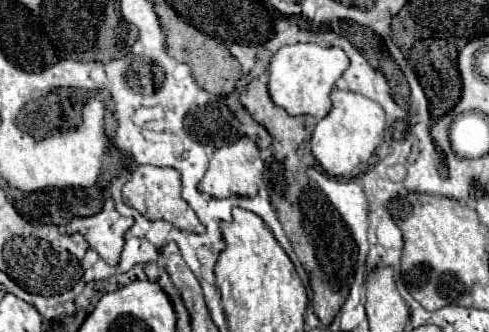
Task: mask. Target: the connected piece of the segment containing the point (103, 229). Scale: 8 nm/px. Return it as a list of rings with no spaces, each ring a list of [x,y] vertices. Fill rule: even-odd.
[[[111,198],[105,200],[105,206],[101,212],[89,218],[75,218],[67,224],[67,234],[79,232],[89,246],[111,266],[119,262],[125,232],[133,226],[133,218],[121,216],[115,210],[115,204]]]

